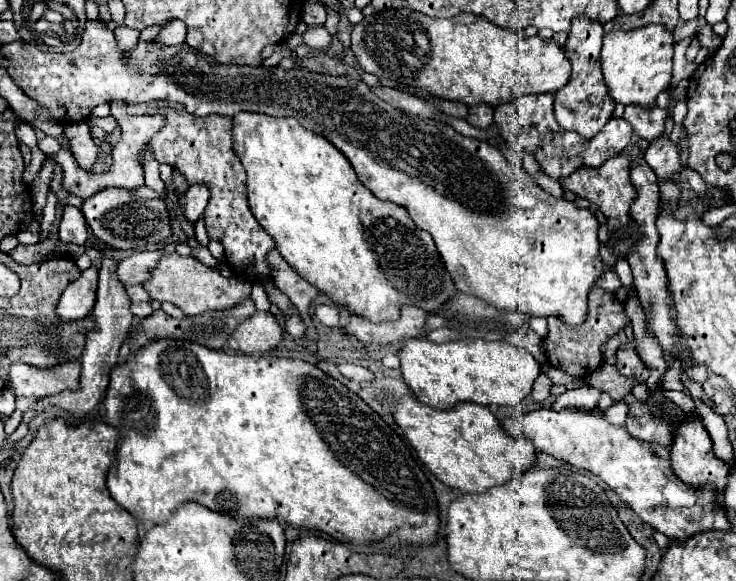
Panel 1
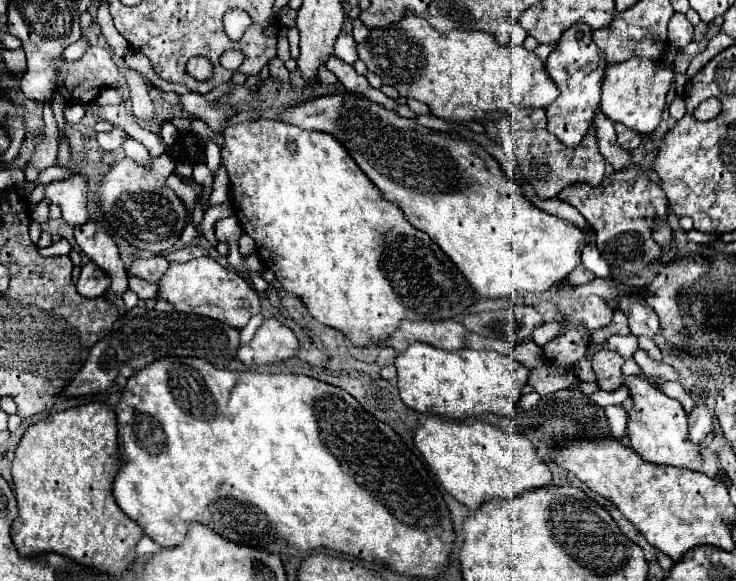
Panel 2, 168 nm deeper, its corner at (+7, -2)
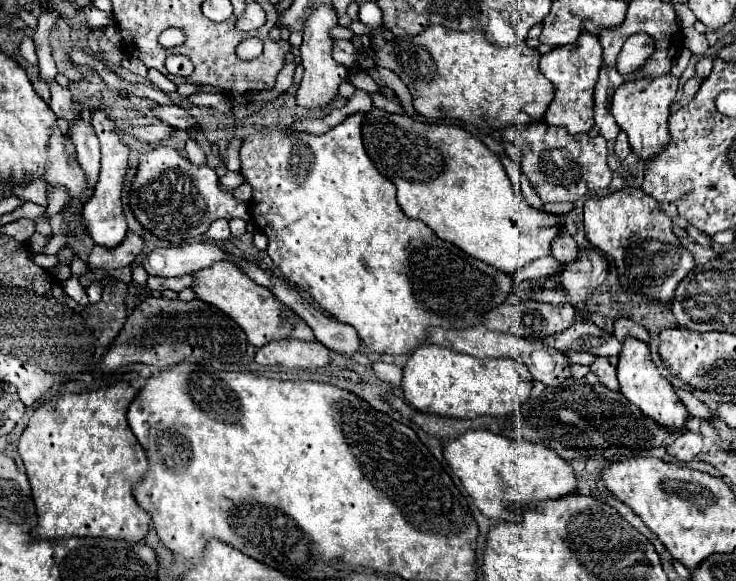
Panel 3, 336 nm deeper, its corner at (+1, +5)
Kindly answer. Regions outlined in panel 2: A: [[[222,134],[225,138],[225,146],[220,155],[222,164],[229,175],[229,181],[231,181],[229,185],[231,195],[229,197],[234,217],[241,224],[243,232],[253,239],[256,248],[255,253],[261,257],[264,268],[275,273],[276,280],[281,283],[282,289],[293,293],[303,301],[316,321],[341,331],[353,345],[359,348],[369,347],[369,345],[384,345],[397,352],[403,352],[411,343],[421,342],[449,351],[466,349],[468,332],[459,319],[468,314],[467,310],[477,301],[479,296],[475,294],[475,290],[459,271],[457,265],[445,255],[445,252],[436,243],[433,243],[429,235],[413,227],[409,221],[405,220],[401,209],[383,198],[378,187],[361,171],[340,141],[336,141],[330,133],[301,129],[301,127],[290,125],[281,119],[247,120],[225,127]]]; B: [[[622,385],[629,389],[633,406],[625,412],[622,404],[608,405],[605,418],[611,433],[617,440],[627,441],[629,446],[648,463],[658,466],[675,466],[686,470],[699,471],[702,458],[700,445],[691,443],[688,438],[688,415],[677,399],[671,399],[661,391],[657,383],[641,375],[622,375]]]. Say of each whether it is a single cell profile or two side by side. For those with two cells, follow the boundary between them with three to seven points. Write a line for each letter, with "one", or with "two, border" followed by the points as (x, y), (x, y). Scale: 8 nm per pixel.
A: two, border (458, 319), (404, 319), (382, 342), (383, 344)
B: two, border (627, 412), (626, 426), (626, 440)

